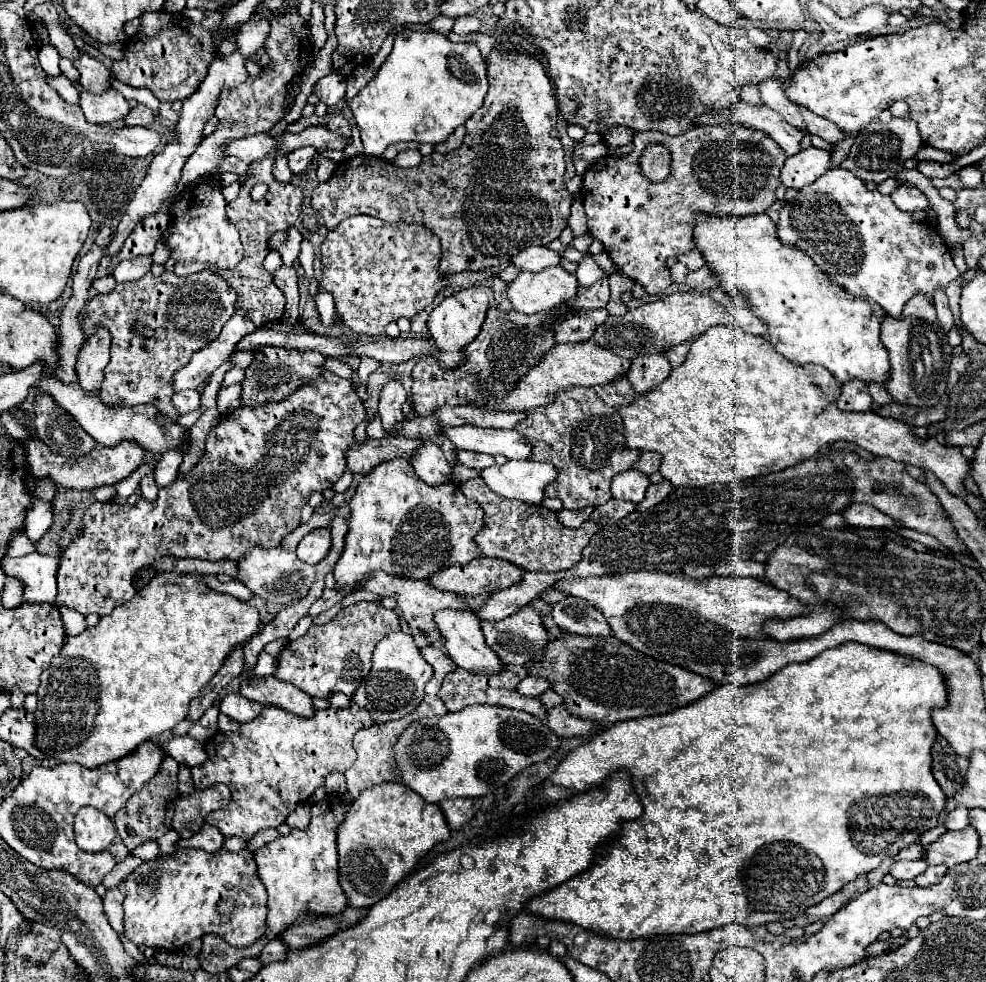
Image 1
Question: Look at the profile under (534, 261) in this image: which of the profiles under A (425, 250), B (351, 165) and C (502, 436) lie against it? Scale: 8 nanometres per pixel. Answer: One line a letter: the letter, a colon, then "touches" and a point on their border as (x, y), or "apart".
A: apart
B: touches (526, 248)
C: apart

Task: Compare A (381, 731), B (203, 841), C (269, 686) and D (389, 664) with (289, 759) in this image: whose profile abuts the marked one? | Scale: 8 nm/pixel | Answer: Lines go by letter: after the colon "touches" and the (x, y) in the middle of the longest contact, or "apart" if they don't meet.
A: touches (354, 747)
B: touches (216, 828)
C: touches (290, 712)
D: touches (367, 711)

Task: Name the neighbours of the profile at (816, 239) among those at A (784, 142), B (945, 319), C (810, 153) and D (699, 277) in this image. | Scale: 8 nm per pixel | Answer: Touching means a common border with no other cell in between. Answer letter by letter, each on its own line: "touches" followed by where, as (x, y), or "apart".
A: apart
B: touches (935, 292)
C: touches (815, 178)
D: apart

